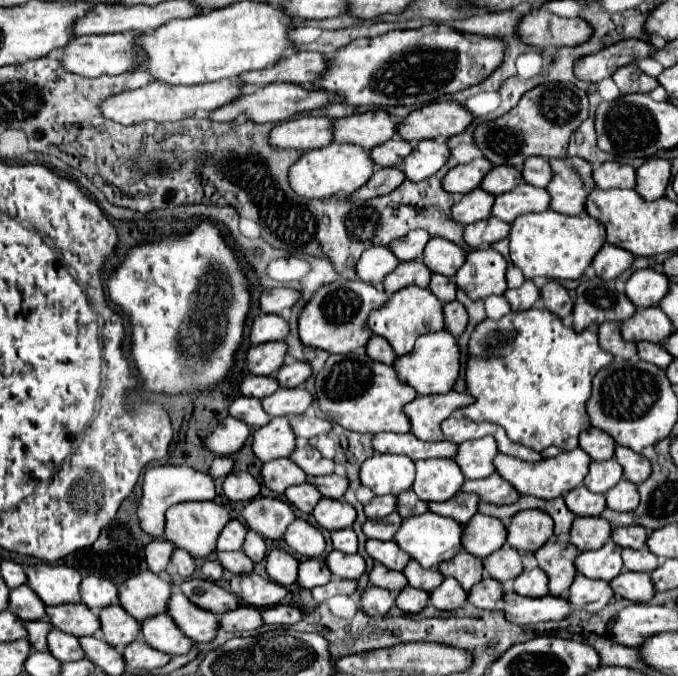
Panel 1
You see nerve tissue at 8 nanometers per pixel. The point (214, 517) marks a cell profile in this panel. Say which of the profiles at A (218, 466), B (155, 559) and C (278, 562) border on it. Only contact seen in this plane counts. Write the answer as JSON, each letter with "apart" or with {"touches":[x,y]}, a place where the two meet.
{"A":"apart","B":{"touches":[170,541]},"C":"apart"}

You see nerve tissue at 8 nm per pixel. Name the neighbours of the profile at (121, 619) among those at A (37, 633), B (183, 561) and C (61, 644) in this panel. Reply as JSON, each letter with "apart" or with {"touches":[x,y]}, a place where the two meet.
{"A":"apart","B":"apart","C":"apart"}

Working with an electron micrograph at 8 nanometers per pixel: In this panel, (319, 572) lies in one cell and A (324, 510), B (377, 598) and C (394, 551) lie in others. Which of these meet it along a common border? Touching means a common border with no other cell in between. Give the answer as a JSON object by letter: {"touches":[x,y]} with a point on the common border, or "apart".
{"A":"apart","B":"apart","C":"apart"}

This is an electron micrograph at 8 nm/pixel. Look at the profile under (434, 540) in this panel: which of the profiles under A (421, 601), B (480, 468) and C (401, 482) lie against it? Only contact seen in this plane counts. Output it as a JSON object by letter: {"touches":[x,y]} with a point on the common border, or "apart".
{"A":"apart","B":"apart","C":"apart"}

